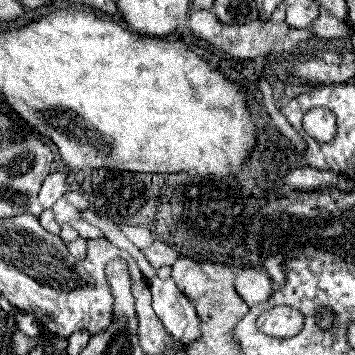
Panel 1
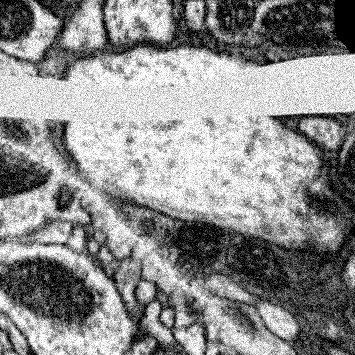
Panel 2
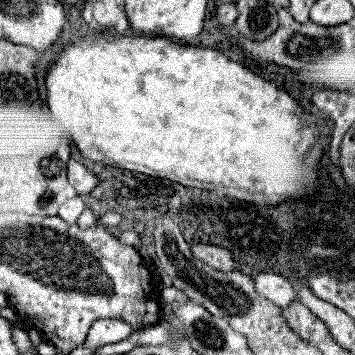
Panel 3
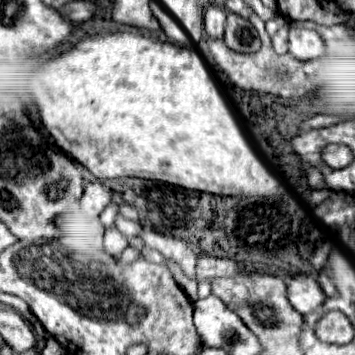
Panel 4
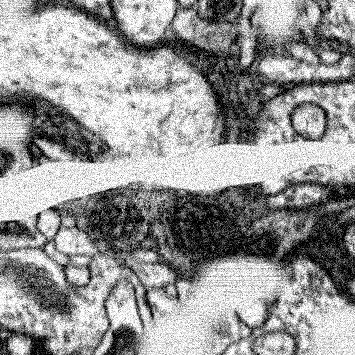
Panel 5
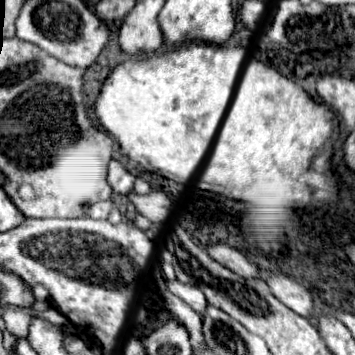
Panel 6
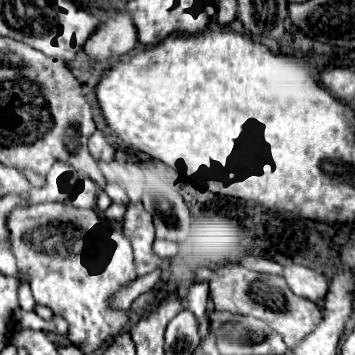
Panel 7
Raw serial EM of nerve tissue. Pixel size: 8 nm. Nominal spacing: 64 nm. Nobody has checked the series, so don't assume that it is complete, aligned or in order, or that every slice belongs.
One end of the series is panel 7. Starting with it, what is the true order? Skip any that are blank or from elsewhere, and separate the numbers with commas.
7, 2, 6, 3, 4, 1, 5

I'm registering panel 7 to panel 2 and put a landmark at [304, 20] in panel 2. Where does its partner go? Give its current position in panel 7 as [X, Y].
[336, 21]

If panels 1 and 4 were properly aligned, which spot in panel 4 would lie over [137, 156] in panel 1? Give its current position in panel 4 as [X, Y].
[175, 167]

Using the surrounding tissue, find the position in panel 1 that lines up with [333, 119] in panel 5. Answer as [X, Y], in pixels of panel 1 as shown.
[344, 122]

